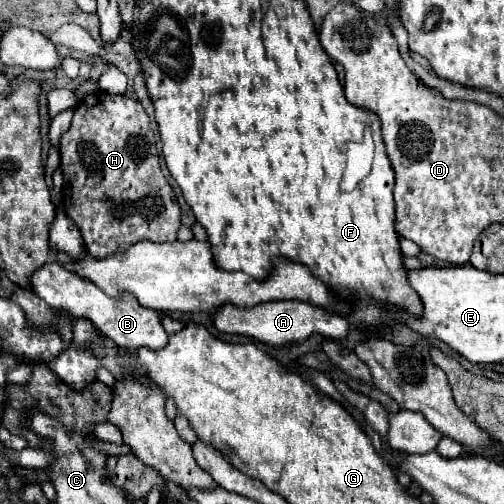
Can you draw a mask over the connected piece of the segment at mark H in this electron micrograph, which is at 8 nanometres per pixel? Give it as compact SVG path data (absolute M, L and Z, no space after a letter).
M98 91L98 93L92 93L88 95L76 109L74 113L74 119L72 119L72 125L70 129L62 135L60 139L60 169L62 169L62 175L64 175L64 189L62 189L62 207L66 211L66 215L78 225L80 233L82 233L82 239L84 239L84 245L88 249L88 253L96 259L104 259L104 257L110 257L114 253L124 253L126 247L132 247L136 245L138 241L152 241L152 243L172 243L176 241L176 233L178 229L182 227L182 221L180 221L180 207L178 203L174 203L176 195L174 195L174 189L170 187L170 183L166 181L166 177L162 175L162 169L160 169L160 159L158 159L158 151L156 151L156 139L154 139L154 133L150 129L150 121L148 121L148 115L144 113L142 105L138 99L132 99L132 97L126 97L126 95L110 95L110 93L104 93L104 91Z

